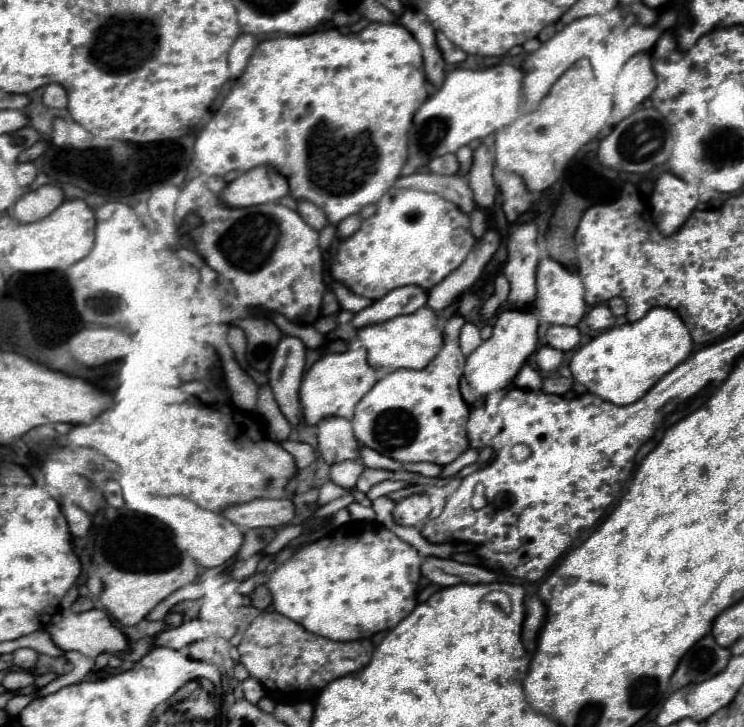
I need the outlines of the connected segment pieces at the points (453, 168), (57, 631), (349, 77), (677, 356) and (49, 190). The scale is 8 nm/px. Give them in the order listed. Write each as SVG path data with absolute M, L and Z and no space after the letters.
M454 154L434 158L434 160L428 164L428 168L430 168L432 172L436 172L436 174L448 174L448 176L456 174L456 172L458 172L458 166L460 166L460 164L458 164L458 160L456 160Z
M60 610L52 616L50 624L48 624L48 632L54 640L54 644L62 650L78 650L88 658L96 658L102 652L126 652L128 650L128 640L126 636L114 628L110 624L110 620L106 620L104 616L98 616L96 610L88 610L88 612L72 612L72 610Z
M374 22L374 24L368 24L358 34L340 34L337 28L331 28L300 34L300 36L278 36L278 38L262 40L256 46L244 74L236 80L234 88L224 98L224 102L218 108L218 112L214 114L214 118L198 134L196 144L194 144L194 166L198 168L200 174L206 174L206 176L226 176L232 170L246 172L246 170L252 170L260 164L270 164L288 178L290 194L294 198L310 200L312 204L324 208L328 222L338 224L344 218L358 214L366 204L376 204L380 200L380 196L388 188L392 188L394 182L400 178L400 170L408 158L406 134L412 128L412 116L416 114L416 108L420 108L420 104L426 98L428 98L428 92L426 92L426 78L424 78L420 44L412 38L412 34L406 28L402 28L398 24L376 24Z
M652 308L642 320L600 332L592 342L577 348L570 360L573 379L612 404L640 400L664 374L684 362L692 352L692 338L684 322L670 308Z
M44 184L38 190L28 190L14 204L14 218L18 222L36 222L54 212L64 202L64 192L56 184Z

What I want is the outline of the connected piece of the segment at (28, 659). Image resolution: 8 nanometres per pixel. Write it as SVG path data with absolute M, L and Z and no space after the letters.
M18 648L14 652L14 664L22 666L22 668L32 668L38 660L38 652L32 648Z

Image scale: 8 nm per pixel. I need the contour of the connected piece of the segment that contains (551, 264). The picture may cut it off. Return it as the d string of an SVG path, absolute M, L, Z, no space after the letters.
M542 258L536 270L536 288L538 288L538 316L548 322L548 324L562 324L562 326L576 326L584 312L586 312L586 302L584 302L584 284L582 280L566 270L560 262L552 258Z

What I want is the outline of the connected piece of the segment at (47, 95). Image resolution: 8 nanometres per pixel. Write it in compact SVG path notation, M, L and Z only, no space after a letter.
M48 84L44 88L42 102L50 108L66 108L66 90L60 84Z

